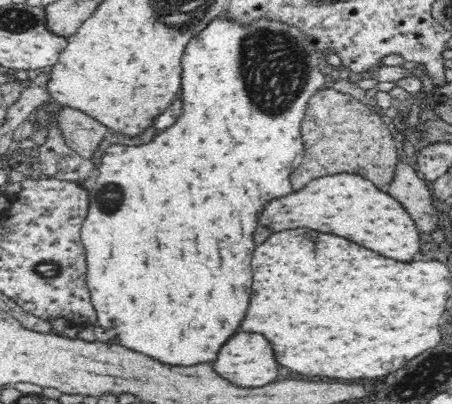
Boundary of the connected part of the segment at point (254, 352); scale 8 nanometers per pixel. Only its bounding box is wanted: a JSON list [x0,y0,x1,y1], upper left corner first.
[212,333,278,388]

